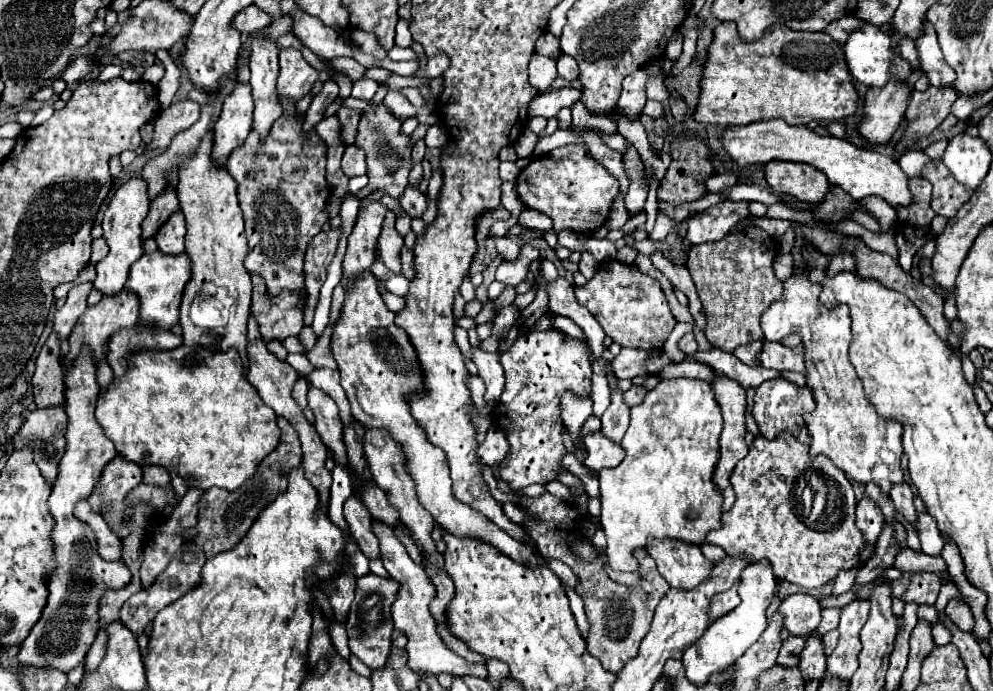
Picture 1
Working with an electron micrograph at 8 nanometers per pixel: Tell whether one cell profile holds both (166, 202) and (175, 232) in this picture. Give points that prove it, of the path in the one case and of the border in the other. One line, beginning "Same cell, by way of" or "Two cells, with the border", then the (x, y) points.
Two cells, with the border (155, 238), (156, 232), (163, 226), (163, 223), (166, 223), (166, 220), (169, 220), (171, 215), (180, 210)

